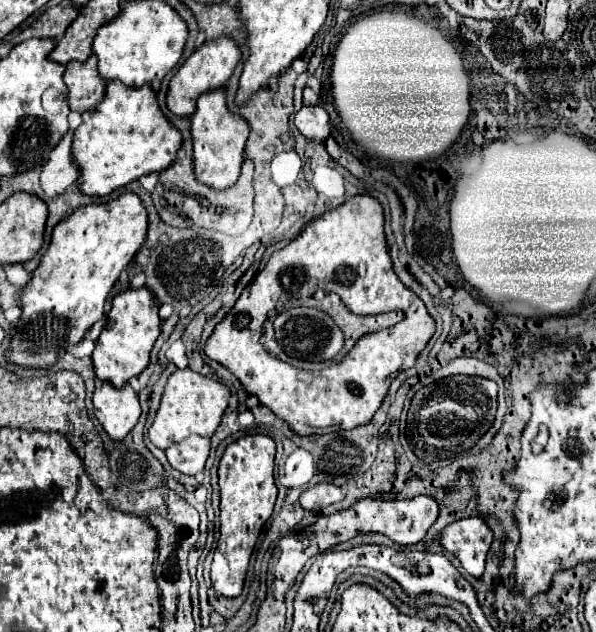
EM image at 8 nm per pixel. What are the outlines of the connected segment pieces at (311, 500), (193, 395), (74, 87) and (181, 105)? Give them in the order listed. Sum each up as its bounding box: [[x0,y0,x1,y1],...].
[[300,483,344,511],[148,369,230,449],[64,57,104,111],[166,37,240,117]]

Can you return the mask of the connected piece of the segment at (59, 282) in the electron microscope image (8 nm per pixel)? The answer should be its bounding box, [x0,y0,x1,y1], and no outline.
[4,193,148,369]

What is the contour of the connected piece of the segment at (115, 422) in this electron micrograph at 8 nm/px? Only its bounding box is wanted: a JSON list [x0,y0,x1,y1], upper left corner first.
[94,383,140,441]

